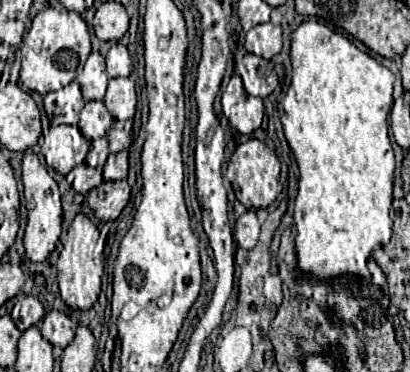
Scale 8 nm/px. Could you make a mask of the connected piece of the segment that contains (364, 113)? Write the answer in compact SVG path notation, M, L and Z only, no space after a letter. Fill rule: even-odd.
M316 17L300 23L290 39L292 83L282 99L282 125L300 169L298 197L294 207L294 223L298 229L298 269L318 279L328 279L342 273L366 277L366 261L370 259L370 253L388 243L392 235L388 211L392 207L394 151L388 137L388 115L392 109L394 73L372 59L366 51L360 51L348 37L318 23Z

